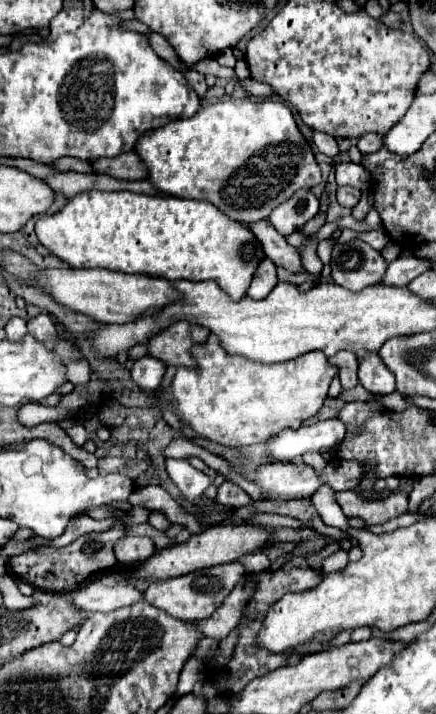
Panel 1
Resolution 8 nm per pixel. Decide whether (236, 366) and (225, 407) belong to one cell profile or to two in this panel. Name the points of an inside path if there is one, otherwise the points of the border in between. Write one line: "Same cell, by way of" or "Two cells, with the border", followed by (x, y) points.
Same cell, by way of (236, 388)

